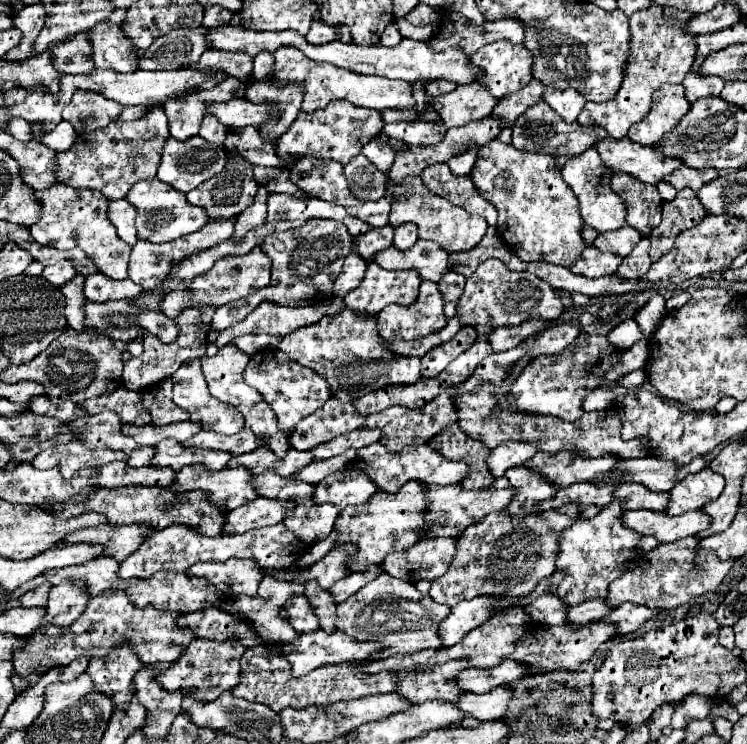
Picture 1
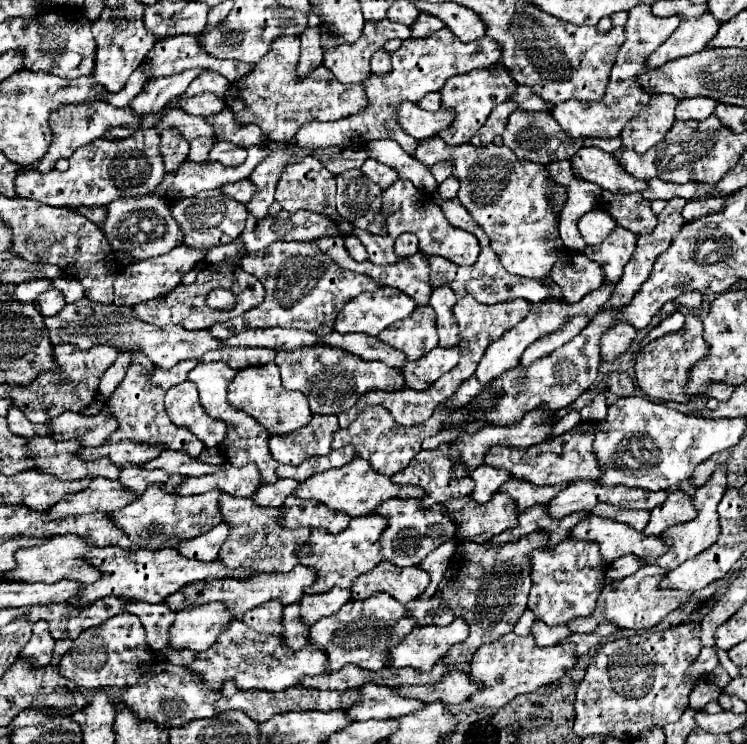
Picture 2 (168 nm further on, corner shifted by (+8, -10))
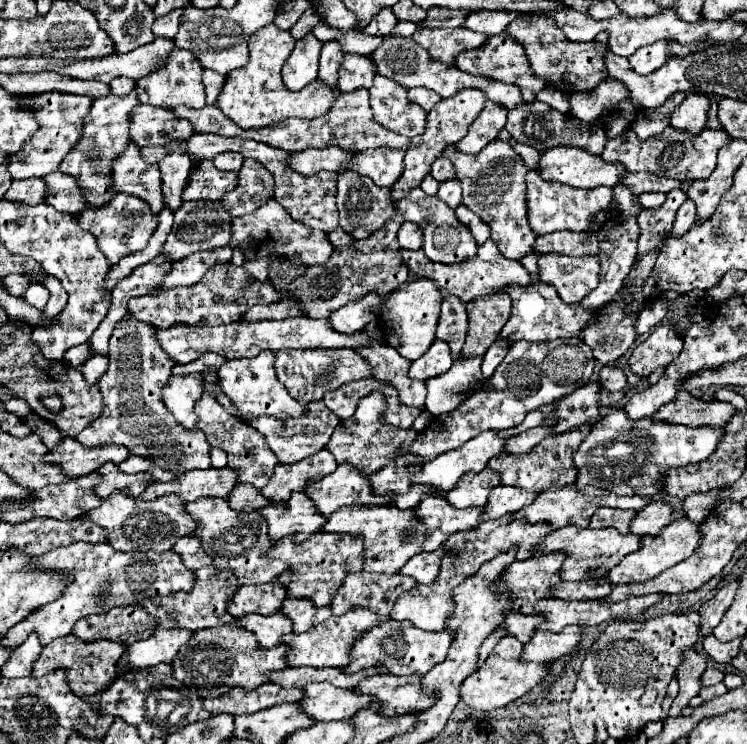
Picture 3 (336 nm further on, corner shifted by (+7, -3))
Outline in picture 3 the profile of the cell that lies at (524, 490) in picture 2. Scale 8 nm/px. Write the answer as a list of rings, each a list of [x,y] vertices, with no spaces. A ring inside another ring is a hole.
[[[497,485],[497,489],[493,489],[481,521],[489,521],[489,519],[499,519],[503,515],[515,513],[517,509],[531,505],[533,497],[537,497],[537,493],[529,493],[525,489],[513,489],[513,487],[505,487],[505,485]]]

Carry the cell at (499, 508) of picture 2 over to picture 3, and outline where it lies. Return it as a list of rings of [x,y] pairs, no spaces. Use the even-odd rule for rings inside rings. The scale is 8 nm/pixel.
[[[427,495],[415,507],[415,517],[425,525],[423,551],[435,551],[445,543],[445,537],[461,531],[473,529],[479,523],[483,509],[453,509],[443,497]]]

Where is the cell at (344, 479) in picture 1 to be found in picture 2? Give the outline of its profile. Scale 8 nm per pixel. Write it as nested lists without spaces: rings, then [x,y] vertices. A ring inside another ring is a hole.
[[[288,496],[284,502],[284,518],[282,524],[286,528],[326,528],[332,534],[342,532],[350,524],[350,516],[344,512],[330,510],[324,504],[318,504],[316,500],[302,500],[298,496]]]

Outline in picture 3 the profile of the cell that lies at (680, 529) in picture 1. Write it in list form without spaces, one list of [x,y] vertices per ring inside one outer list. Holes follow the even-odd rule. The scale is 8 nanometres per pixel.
[[[565,527],[565,529],[555,529],[551,531],[543,541],[539,541],[537,545],[533,545],[533,553],[535,555],[543,555],[543,553],[555,553],[561,551],[565,553],[565,561],[559,569],[559,575],[563,581],[585,581],[585,579],[599,579],[599,571],[609,571],[615,565],[621,563],[621,559],[633,551],[639,549],[639,541],[641,537],[627,533],[621,535],[615,529],[577,529],[577,527]]]

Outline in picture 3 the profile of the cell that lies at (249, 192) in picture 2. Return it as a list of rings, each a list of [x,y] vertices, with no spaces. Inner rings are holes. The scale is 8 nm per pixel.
[[[199,161],[195,171],[189,175],[183,201],[221,201],[225,191],[233,191],[235,185],[235,171],[219,171],[211,161]]]

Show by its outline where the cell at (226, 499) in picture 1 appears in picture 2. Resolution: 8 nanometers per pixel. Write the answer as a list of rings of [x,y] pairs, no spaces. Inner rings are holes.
[[[152,484],[146,488],[140,500],[112,512],[112,518],[116,520],[116,524],[120,524],[120,528],[124,528],[124,532],[134,544],[138,544],[140,548],[156,550],[168,536],[196,538],[208,532],[210,528],[214,528],[216,524],[220,524],[222,520],[222,512],[218,504],[220,494],[222,490],[214,488],[198,496],[182,496],[182,494],[166,492],[164,488],[160,488],[160,484]]]

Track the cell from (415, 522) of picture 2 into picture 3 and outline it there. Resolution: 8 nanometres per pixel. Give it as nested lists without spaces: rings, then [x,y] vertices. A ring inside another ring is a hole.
[[[395,505],[365,507],[365,509],[337,509],[323,523],[321,531],[351,535],[363,539],[363,571],[367,573],[397,573],[415,553],[421,553],[421,541],[425,541],[425,529],[413,521],[413,511],[401,511]]]

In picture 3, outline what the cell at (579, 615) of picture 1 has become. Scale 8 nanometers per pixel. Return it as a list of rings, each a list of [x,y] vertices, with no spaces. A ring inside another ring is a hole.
[[[507,611],[505,619],[499,627],[505,629],[507,635],[517,637],[521,643],[527,643],[529,637],[533,637],[533,631],[537,629],[539,623],[541,623],[541,617],[537,617],[537,615],[521,615],[521,613]]]

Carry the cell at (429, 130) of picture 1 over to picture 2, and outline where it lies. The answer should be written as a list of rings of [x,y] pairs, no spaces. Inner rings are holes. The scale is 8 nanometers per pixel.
[[[438,136],[420,140],[414,158],[426,166],[440,160],[452,160],[456,168],[462,166],[462,170],[452,172],[462,184],[468,180],[468,186],[460,186],[458,200],[488,234],[490,248],[510,274],[538,280],[550,274],[564,246],[558,236],[558,214],[554,212],[552,200],[548,202],[556,182],[546,172],[544,164],[520,160],[506,146],[462,144],[452,148]]]

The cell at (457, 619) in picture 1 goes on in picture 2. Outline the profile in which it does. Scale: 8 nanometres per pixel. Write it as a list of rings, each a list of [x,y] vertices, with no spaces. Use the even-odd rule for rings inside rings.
[[[456,618],[448,626],[422,626],[416,628],[392,648],[392,664],[394,668],[416,668],[422,672],[428,672],[438,658],[446,656],[446,652],[458,644],[464,642],[468,636],[468,624],[462,618]]]

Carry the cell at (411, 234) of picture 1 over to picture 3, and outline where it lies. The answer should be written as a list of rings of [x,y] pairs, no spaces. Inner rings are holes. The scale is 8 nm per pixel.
[[[405,221],[399,229],[399,245],[401,245],[401,249],[411,249],[411,251],[421,249],[421,245],[423,245],[421,227],[411,221]]]

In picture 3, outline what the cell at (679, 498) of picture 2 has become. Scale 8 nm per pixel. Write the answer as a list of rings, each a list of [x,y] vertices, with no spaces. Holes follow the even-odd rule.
[[[651,501],[645,505],[645,509],[637,511],[635,519],[629,523],[629,531],[645,537],[645,535],[657,535],[665,525],[669,525],[673,519],[673,507],[665,501]]]

